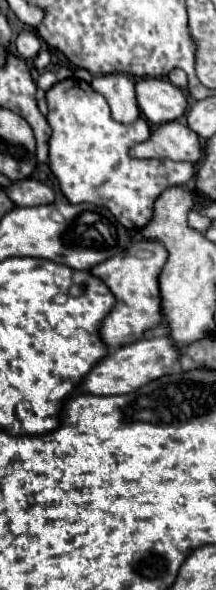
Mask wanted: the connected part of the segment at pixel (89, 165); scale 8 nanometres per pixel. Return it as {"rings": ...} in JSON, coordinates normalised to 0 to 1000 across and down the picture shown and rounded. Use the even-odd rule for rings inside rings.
{"rings":[[[301,134],[255,141],[218,154],[227,195],[218,205],[236,212],[227,236],[227,286],[273,303],[273,317],[319,344],[431,344],[449,351],[486,351],[514,364],[588,388],[653,388],[708,368],[708,344],[727,334],[782,317],[838,317],[894,303],[903,283],[884,276],[819,276],[792,269],[616,269],[597,266],[597,253],[625,242],[653,242],[690,232],[690,212],[662,198],[634,208],[569,212],[514,202],[505,178],[477,161],[458,161],[403,137],[375,134]]]}

